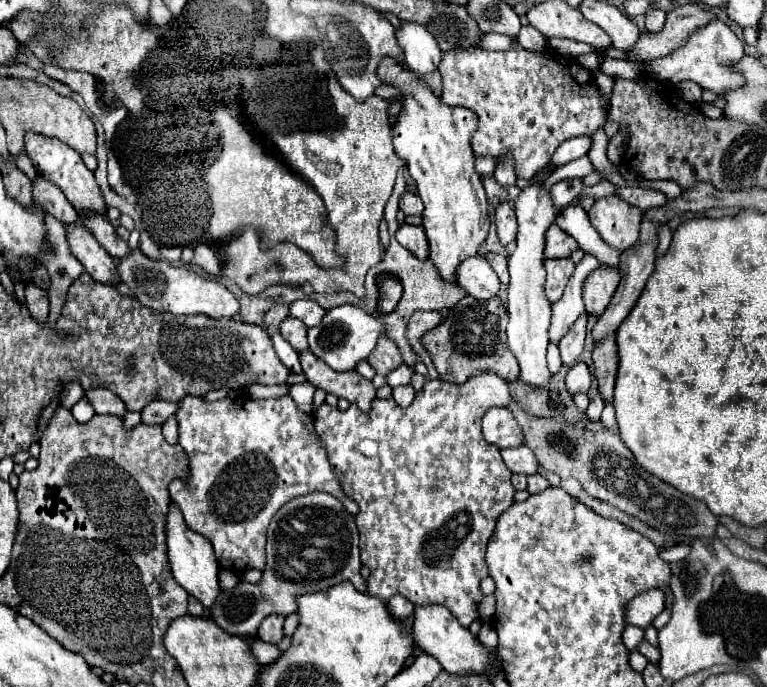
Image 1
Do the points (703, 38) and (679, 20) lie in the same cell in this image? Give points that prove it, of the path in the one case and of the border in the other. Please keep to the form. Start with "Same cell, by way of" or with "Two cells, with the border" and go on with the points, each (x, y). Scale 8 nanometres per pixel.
Two cells, with the border (645, 64), (669, 55), (680, 45), (686, 43), (688, 37), (695, 33), (695, 30), (704, 28), (710, 21), (716, 18)

